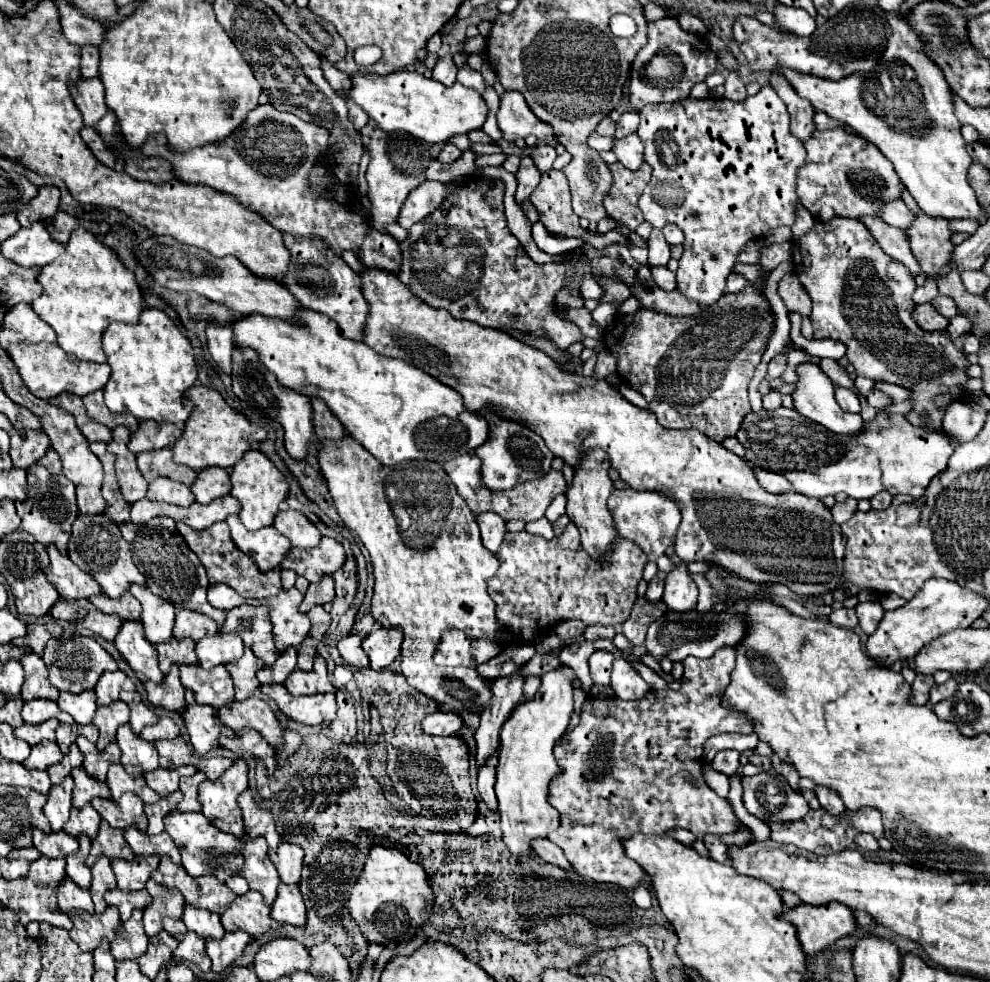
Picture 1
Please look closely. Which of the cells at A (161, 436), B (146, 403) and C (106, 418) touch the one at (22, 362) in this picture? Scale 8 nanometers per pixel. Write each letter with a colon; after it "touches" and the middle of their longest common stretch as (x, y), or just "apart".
A: apart
B: touches (110, 375)
C: touches (92, 391)

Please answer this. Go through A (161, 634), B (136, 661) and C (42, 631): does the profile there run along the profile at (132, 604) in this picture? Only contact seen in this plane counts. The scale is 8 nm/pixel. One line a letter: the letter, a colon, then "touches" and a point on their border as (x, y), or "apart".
A: touches (138, 602)
B: touches (131, 619)
C: apart

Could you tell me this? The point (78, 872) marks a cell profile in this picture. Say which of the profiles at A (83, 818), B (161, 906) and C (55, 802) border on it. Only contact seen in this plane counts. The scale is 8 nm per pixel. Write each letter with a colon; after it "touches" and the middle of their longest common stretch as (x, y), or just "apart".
A: touches (84, 834)
B: apart
C: apart

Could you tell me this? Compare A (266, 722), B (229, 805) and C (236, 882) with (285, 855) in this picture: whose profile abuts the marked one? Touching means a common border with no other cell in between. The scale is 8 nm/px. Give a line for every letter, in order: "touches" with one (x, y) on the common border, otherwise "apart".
A: apart
B: apart
C: apart

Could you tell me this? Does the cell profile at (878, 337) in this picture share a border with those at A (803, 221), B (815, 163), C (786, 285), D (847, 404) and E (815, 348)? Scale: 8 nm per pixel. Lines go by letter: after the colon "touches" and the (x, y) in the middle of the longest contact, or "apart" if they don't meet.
A: touches (805, 233)
B: touches (836, 215)
C: touches (805, 291)
D: apart
E: touches (837, 341)

